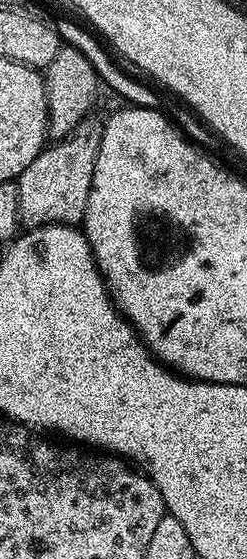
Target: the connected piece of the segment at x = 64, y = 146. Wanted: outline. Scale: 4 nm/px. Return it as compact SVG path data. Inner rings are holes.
M101 116L86 117L69 137L47 144L42 153L36 155L36 159L32 159L28 167L24 167L22 174L16 178L18 216L23 226L77 226L85 218L88 191L92 191L92 175L96 167L96 155L100 151L103 124Z

